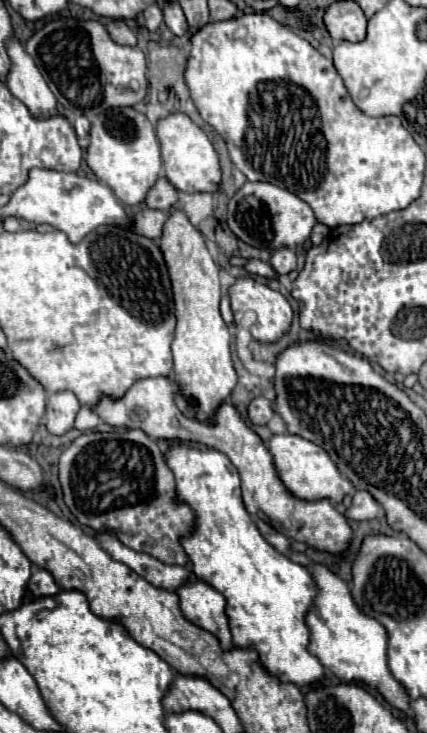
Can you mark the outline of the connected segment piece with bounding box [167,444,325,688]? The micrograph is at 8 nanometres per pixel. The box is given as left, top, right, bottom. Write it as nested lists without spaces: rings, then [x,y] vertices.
[[[173,446],[167,452],[167,466],[175,474],[179,500],[187,502],[195,516],[197,526],[189,538],[183,538],[181,544],[193,564],[193,572],[199,580],[213,586],[227,600],[227,616],[231,624],[233,644],[243,650],[255,650],[259,654],[261,666],[269,670],[269,674],[281,678],[281,682],[293,682],[295,686],[309,686],[325,680],[325,666],[321,666],[319,658],[309,652],[309,628],[307,628],[307,612],[317,598],[317,584],[309,568],[293,562],[285,554],[277,552],[257,530],[253,524],[241,494],[241,480],[237,468],[229,462],[229,458],[217,450],[205,448],[189,448],[189,446]]]

